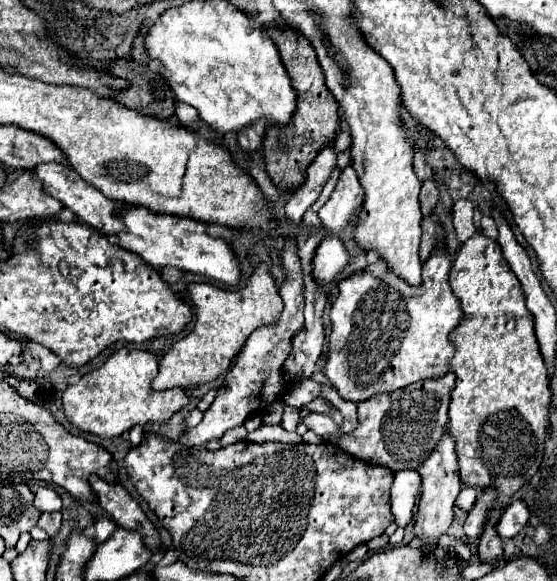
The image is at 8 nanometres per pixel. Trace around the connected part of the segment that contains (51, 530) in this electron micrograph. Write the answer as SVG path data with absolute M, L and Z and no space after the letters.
M55 511L55 513L41 513L41 519L37 523L41 529L47 531L47 535L53 539L61 527L61 513Z

